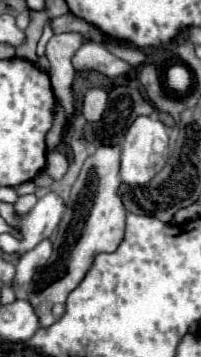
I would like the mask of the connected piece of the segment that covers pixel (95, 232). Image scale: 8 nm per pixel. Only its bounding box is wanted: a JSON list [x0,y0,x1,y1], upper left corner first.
[27,147,125,329]

